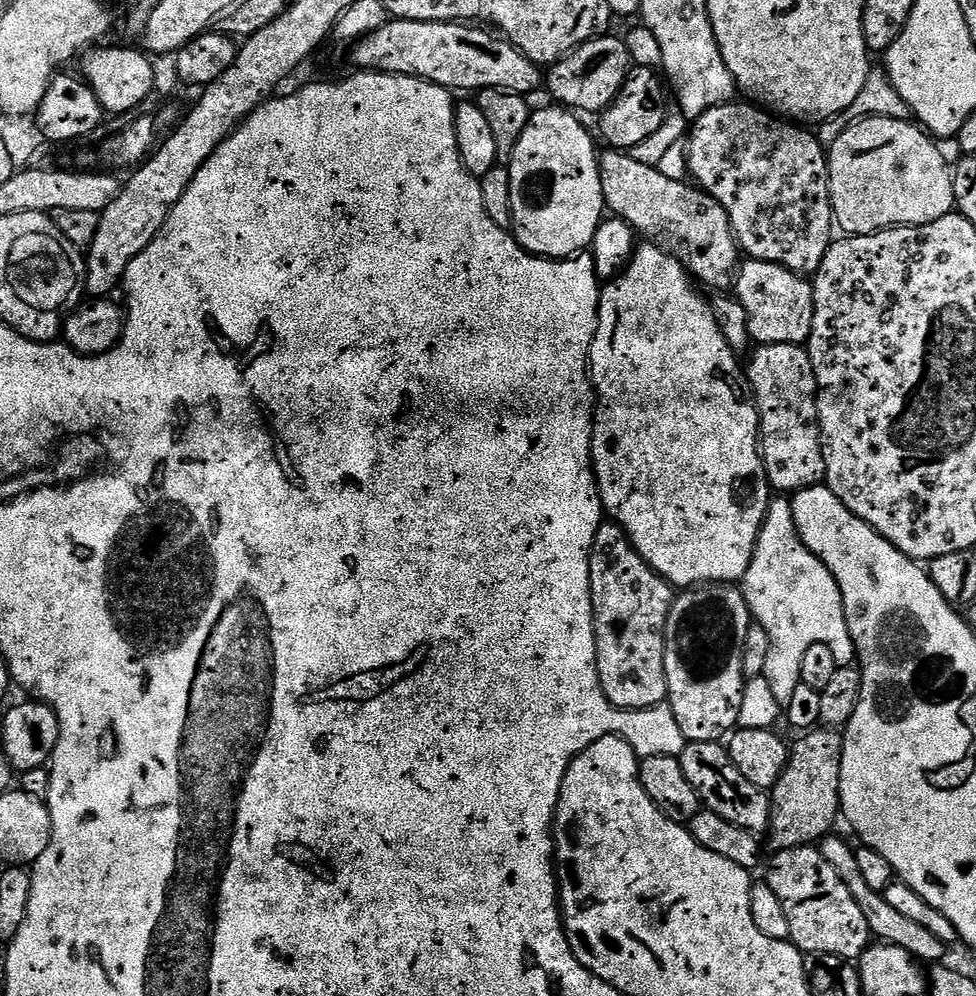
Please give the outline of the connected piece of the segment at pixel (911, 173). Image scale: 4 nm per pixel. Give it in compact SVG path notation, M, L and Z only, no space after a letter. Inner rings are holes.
M863 117L849 123L826 155L832 215L841 233L869 236L885 228L917 228L956 208L953 169L942 162L936 140L911 119Z

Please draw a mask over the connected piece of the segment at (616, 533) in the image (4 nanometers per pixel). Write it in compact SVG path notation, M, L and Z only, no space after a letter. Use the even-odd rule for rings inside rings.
M602 522L590 554L590 594L596 669L606 698L626 712L659 708L668 699L664 631L674 589L632 547L615 522Z

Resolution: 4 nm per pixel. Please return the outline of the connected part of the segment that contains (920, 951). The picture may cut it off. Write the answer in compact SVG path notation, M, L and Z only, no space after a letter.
M829 834L819 841L820 853L822 858L826 858L826 862L830 862L830 866L834 866L838 878L842 878L842 882L846 882L846 890L850 890L850 894L856 899L862 910L862 915L866 918L869 933L879 943L898 946L910 953L915 960L921 961L925 965L932 966L943 961L940 959L946 952L945 944L938 938L934 938L934 934L930 934L930 930L918 926L918 922L913 922L912 919L906 918L903 914L898 914L898 910L894 910L894 906L890 906L890 902L886 902L883 894L870 890L870 886L866 886L866 878L863 876L861 868L858 867L856 848L853 845L848 845L842 837L836 835Z

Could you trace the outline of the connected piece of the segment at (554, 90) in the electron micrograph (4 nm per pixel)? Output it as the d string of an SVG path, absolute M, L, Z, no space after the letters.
M605 34L594 40L587 40L547 69L546 88L548 84L548 92L556 99L553 101L557 105L580 114L599 114L616 101L616 95L620 93L634 61L628 57L627 46L612 35Z

